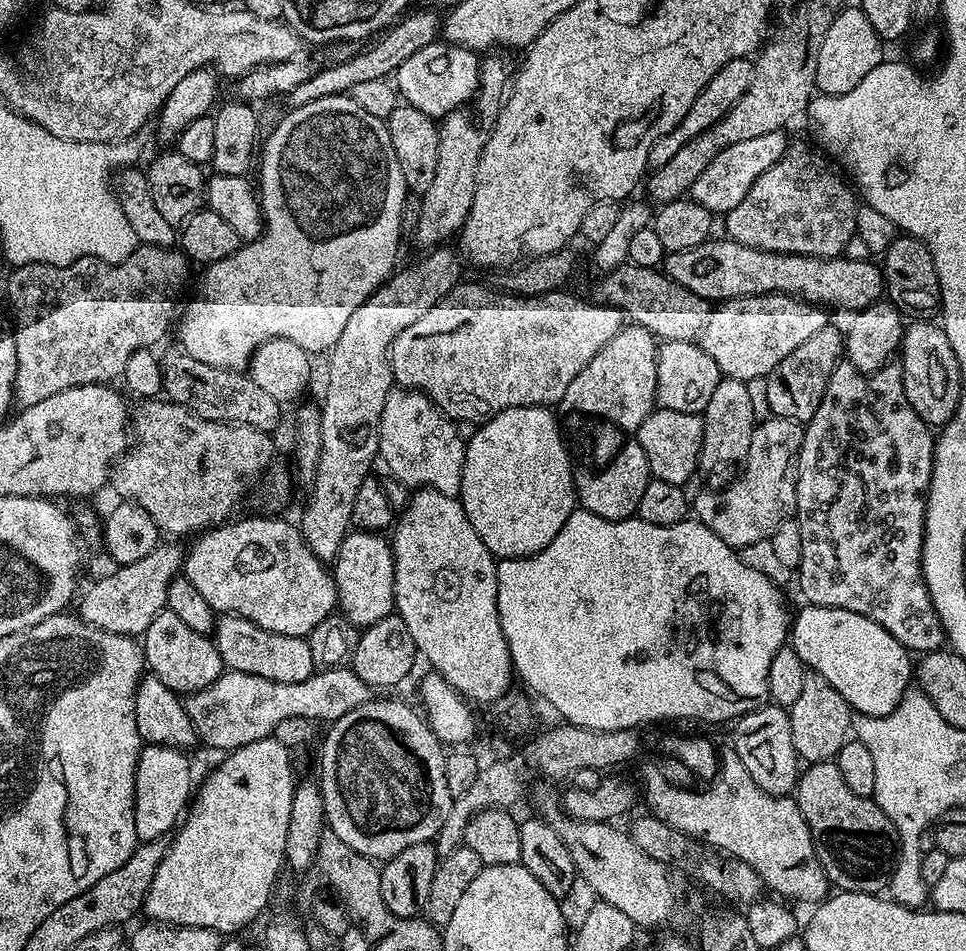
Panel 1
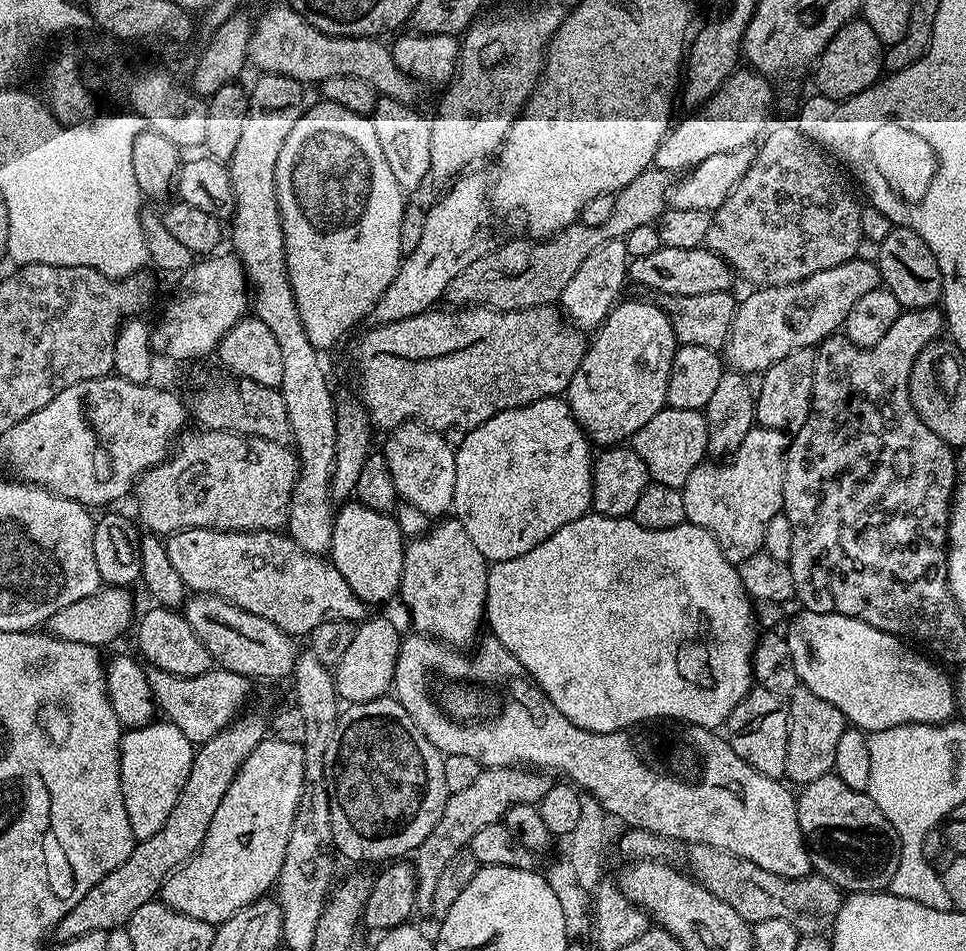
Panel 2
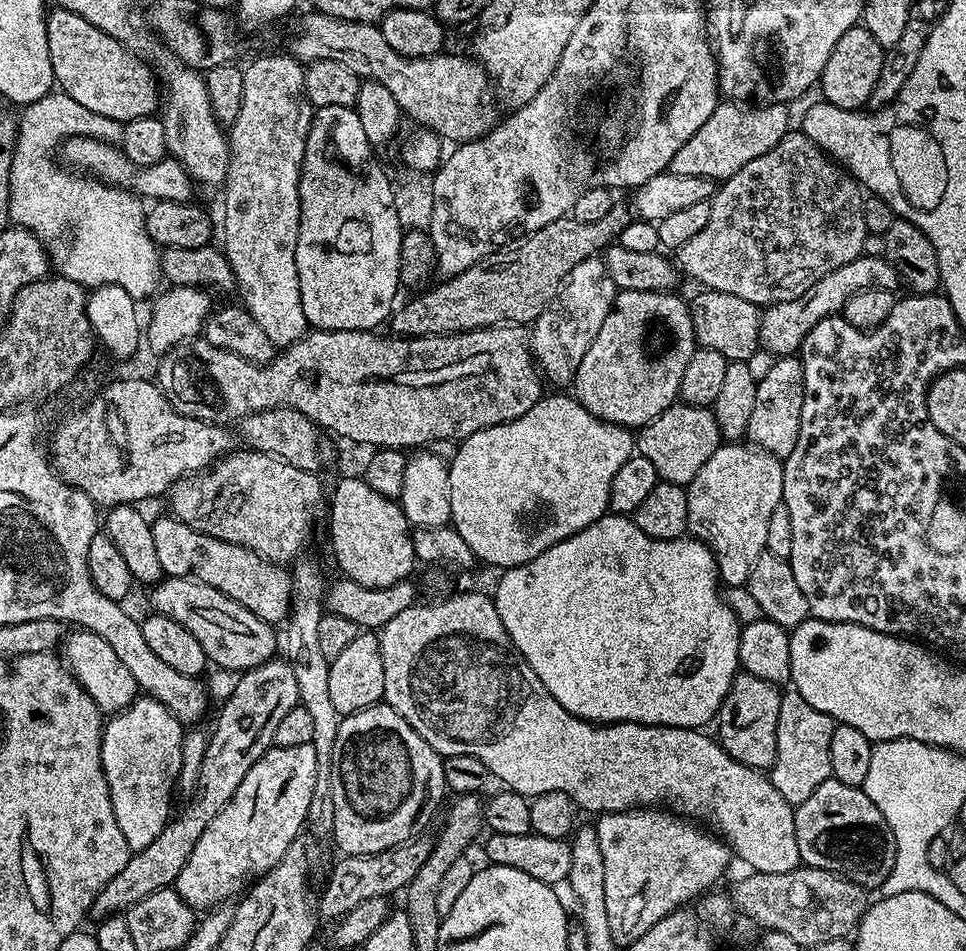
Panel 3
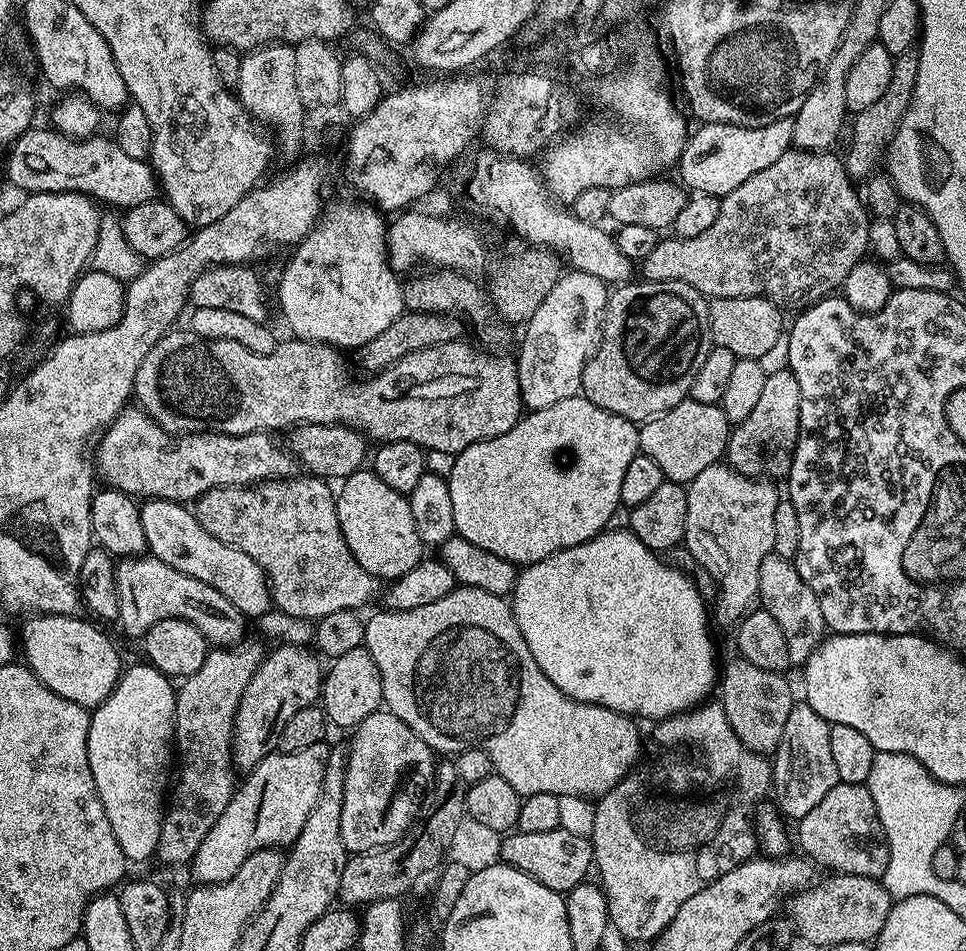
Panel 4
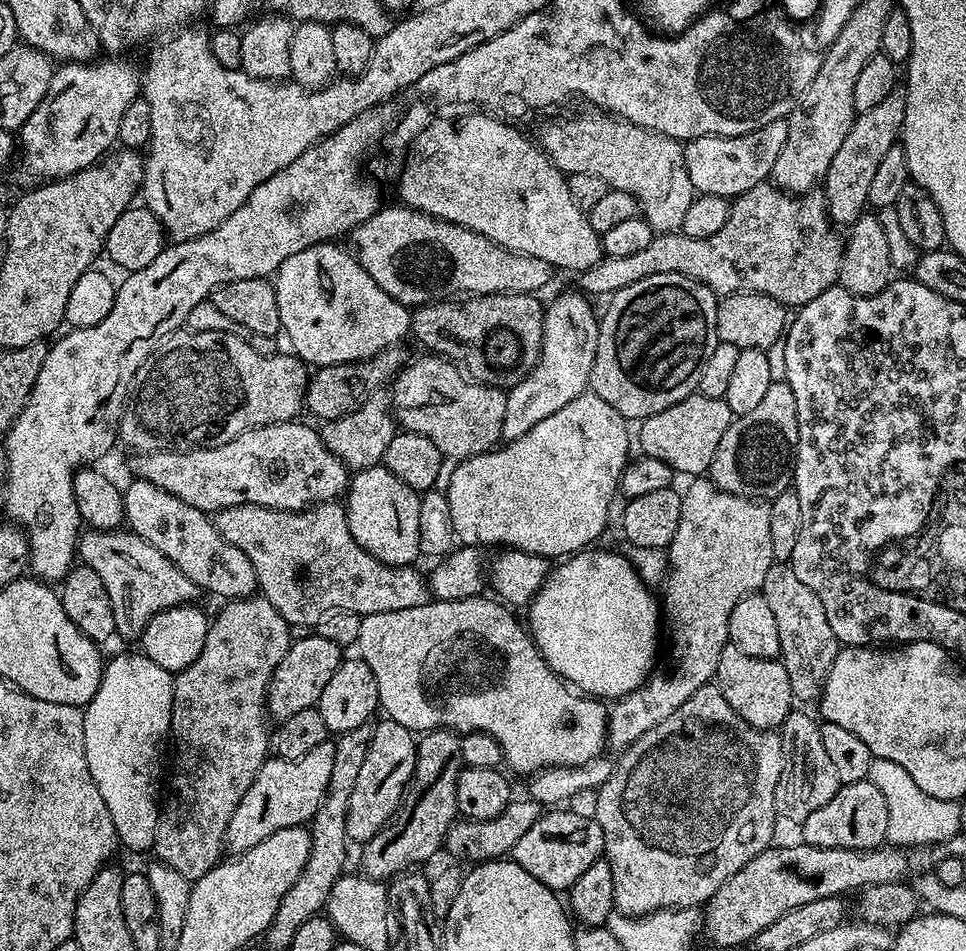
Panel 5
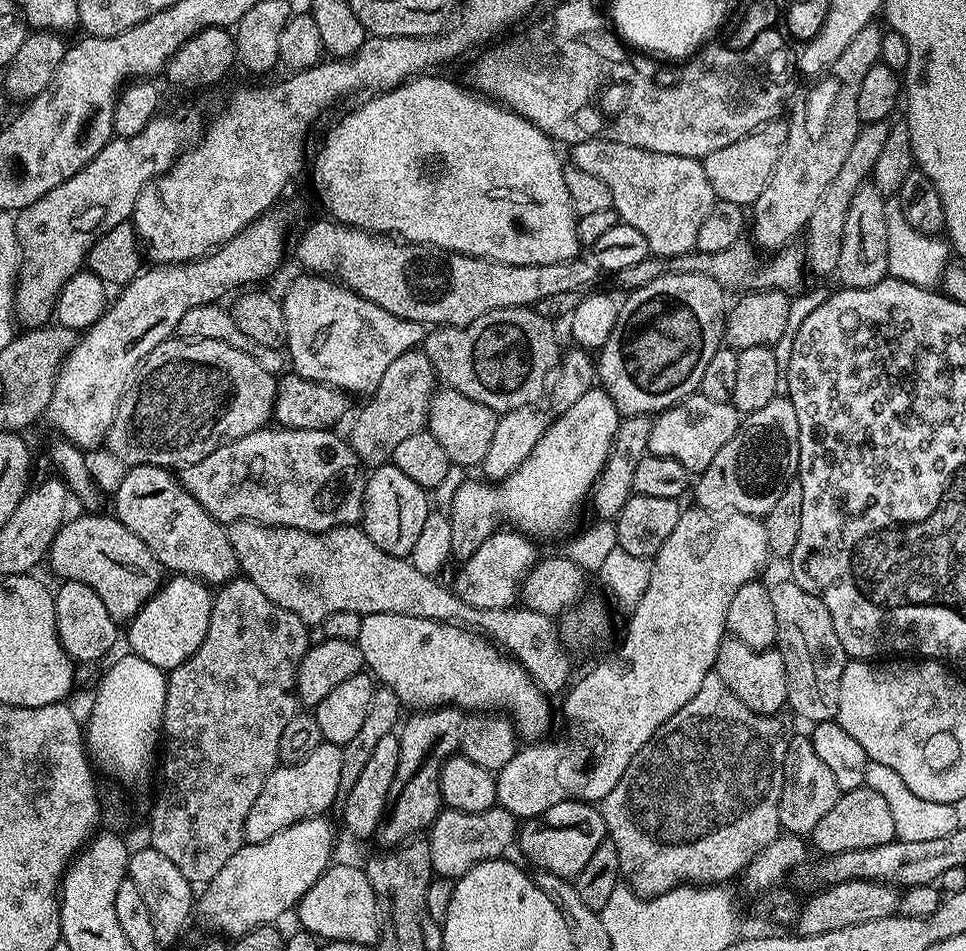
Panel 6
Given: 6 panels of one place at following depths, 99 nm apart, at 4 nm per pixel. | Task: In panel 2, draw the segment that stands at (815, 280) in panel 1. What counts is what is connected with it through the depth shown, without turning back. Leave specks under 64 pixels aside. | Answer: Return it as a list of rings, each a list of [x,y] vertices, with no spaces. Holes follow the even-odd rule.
[[[661,246],[654,254],[642,254],[635,257],[628,266],[628,280],[641,284],[652,292],[661,292],[661,297],[693,296],[711,292],[727,292],[733,286],[734,273],[728,264],[708,249],[707,246],[690,250],[674,250]]]

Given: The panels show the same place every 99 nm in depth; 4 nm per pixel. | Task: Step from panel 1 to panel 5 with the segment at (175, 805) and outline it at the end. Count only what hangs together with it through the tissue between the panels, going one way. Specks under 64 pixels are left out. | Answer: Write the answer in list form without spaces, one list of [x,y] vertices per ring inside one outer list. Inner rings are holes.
[[[116,656],[105,663],[98,690],[83,709],[84,757],[90,766],[90,778],[94,778],[94,786],[98,786],[102,802],[106,802],[110,818],[114,818],[117,841],[132,852],[147,853],[154,842],[154,830],[158,830],[158,818],[162,811],[158,803],[162,796],[160,743],[172,727],[173,679],[173,673],[162,670],[158,662],[150,662],[148,656]]]

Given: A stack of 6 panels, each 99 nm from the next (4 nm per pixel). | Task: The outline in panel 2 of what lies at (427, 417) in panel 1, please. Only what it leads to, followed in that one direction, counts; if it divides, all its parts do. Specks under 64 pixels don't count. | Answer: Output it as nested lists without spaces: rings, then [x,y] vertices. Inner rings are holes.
[[[405,422],[387,433],[388,441],[382,445],[390,474],[394,478],[396,494],[400,500],[418,506],[430,518],[440,518],[452,507],[454,498],[454,470],[456,448],[448,445],[447,435],[419,422]]]

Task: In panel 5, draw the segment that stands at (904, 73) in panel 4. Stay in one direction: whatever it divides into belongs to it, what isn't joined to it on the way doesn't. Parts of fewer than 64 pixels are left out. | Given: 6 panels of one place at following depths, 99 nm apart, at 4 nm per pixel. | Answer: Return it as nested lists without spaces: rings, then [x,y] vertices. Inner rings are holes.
[[[900,90],[891,92],[884,101],[878,102],[878,106],[870,106],[870,110],[857,115],[856,121],[850,126],[850,134],[846,134],[838,154],[834,154],[834,162],[830,162],[830,170],[822,181],[824,200],[828,204],[828,218],[833,225],[851,226],[865,215],[869,207],[867,191],[870,182],[886,152],[901,139],[905,118],[906,98]]]

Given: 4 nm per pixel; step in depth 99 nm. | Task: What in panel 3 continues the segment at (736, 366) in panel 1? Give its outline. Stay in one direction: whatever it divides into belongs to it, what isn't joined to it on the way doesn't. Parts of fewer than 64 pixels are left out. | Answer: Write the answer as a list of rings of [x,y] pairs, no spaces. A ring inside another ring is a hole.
[[[863,255],[854,258],[854,262],[846,262],[846,266],[838,266],[838,270],[814,282],[814,286],[810,286],[806,294],[765,307],[760,317],[761,345],[765,349],[768,347],[770,351],[776,352],[772,354],[777,357],[799,353],[800,347],[804,345],[806,334],[810,334],[810,330],[814,330],[814,326],[818,326],[822,318],[843,313],[850,298],[854,298],[859,292],[867,292],[875,287],[887,292],[896,292],[901,284],[902,279],[898,270],[883,256]]]

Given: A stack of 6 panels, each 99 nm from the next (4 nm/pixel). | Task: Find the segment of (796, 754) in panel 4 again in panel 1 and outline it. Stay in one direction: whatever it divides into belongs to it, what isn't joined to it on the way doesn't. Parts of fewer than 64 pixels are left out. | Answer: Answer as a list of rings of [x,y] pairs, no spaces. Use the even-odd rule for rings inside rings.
[[[809,671],[806,682],[802,685],[802,695],[790,709],[790,730],[794,738],[794,750],[801,761],[808,764],[823,764],[831,761],[845,740],[849,739],[850,729],[854,724],[854,713],[851,706],[822,679],[818,673]]]

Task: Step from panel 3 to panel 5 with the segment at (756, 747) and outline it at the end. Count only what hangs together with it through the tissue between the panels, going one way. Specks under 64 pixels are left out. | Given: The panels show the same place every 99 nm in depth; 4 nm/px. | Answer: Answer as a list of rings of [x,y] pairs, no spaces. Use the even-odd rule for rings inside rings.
[[[728,643],[722,650],[722,658],[718,658],[714,683],[726,698],[726,702],[734,706],[736,713],[755,728],[779,729],[789,712],[793,711],[790,674],[786,674],[786,666],[779,659],[754,658],[751,654],[738,650],[738,646]]]

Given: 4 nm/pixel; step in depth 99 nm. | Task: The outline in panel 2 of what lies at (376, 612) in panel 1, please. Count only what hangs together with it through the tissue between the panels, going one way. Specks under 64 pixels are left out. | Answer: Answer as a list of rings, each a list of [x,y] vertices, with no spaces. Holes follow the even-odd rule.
[[[344,502],[335,509],[330,563],[342,578],[346,578],[346,586],[350,586],[364,604],[384,604],[399,593],[405,543],[406,537],[398,530],[395,515],[370,510],[370,506],[359,502]]]

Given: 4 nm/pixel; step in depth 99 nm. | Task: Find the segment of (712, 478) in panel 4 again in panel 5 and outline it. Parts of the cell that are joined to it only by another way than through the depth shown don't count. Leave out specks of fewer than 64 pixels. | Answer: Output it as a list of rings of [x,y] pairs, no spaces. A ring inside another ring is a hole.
[[[696,478],[688,489],[683,489],[682,518],[678,518],[678,534],[674,534],[666,551],[668,554],[668,575],[662,581],[662,616],[666,628],[672,631],[672,673],[669,676],[649,675],[638,690],[621,696],[611,705],[608,714],[609,749],[623,750],[632,745],[646,730],[654,730],[658,722],[664,722],[706,683],[715,677],[718,658],[728,645],[730,610],[742,602],[752,592],[760,592],[766,582],[766,574],[774,563],[770,550],[770,510],[763,500],[753,500],[751,496],[735,496],[717,488],[708,478]]]

